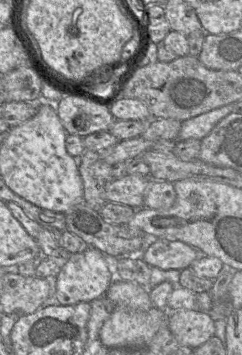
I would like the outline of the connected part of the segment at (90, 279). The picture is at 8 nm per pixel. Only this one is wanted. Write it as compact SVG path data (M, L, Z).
M94 247L67 255L55 280L55 301L60 305L91 302L104 296L114 281L111 259Z

